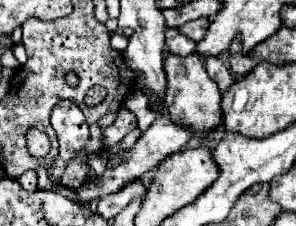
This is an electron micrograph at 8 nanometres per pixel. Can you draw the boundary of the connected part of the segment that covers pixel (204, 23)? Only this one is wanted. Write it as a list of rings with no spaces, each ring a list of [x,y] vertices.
[[[200,18],[200,20],[192,20],[184,26],[180,26],[180,32],[184,32],[184,36],[188,36],[190,40],[200,42],[206,34],[206,28],[208,28],[208,18]]]

